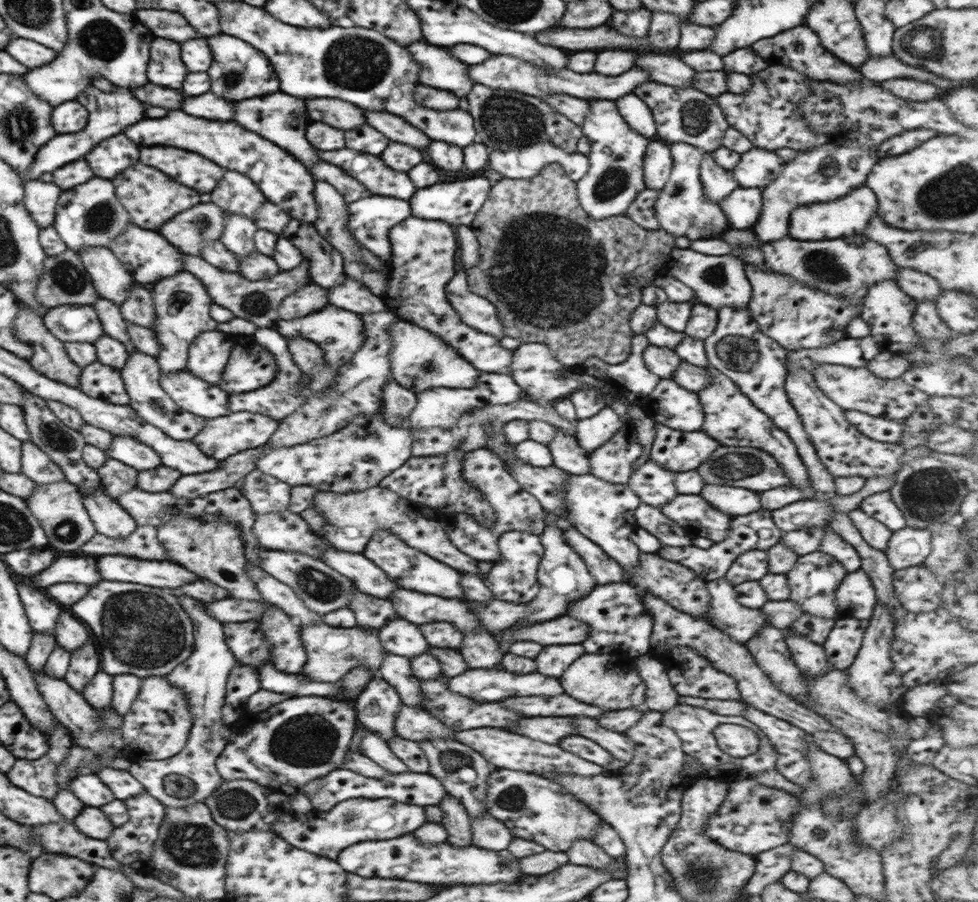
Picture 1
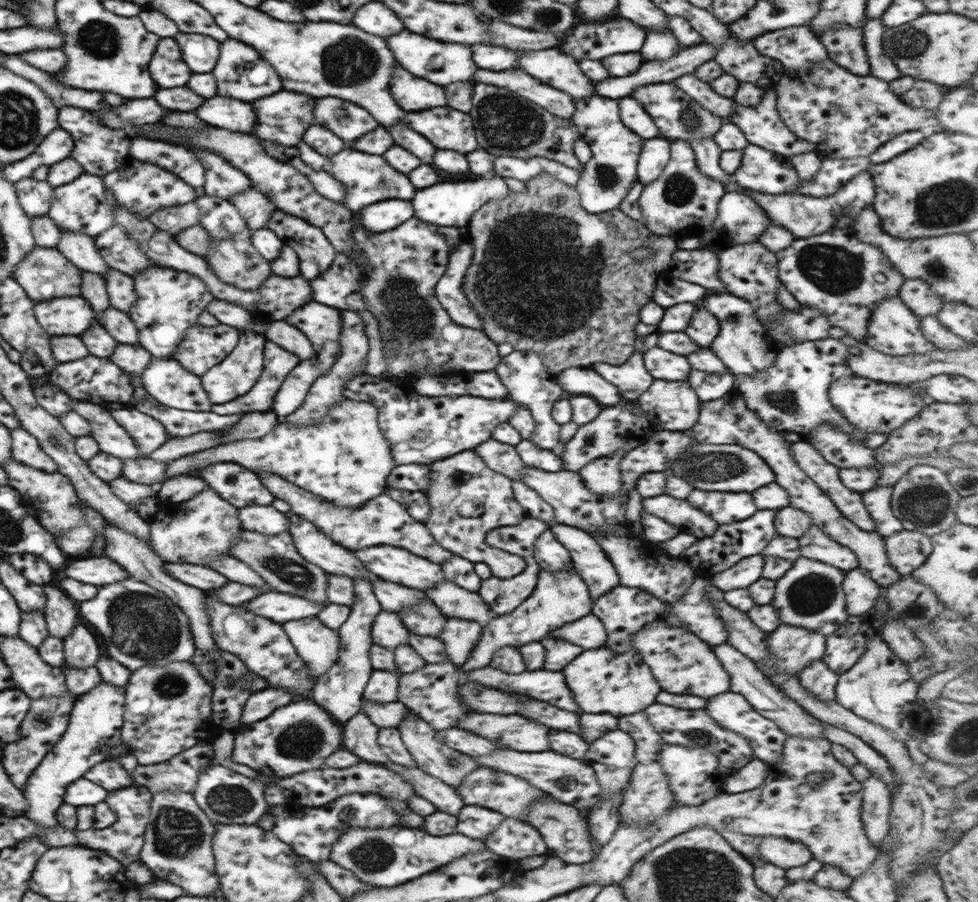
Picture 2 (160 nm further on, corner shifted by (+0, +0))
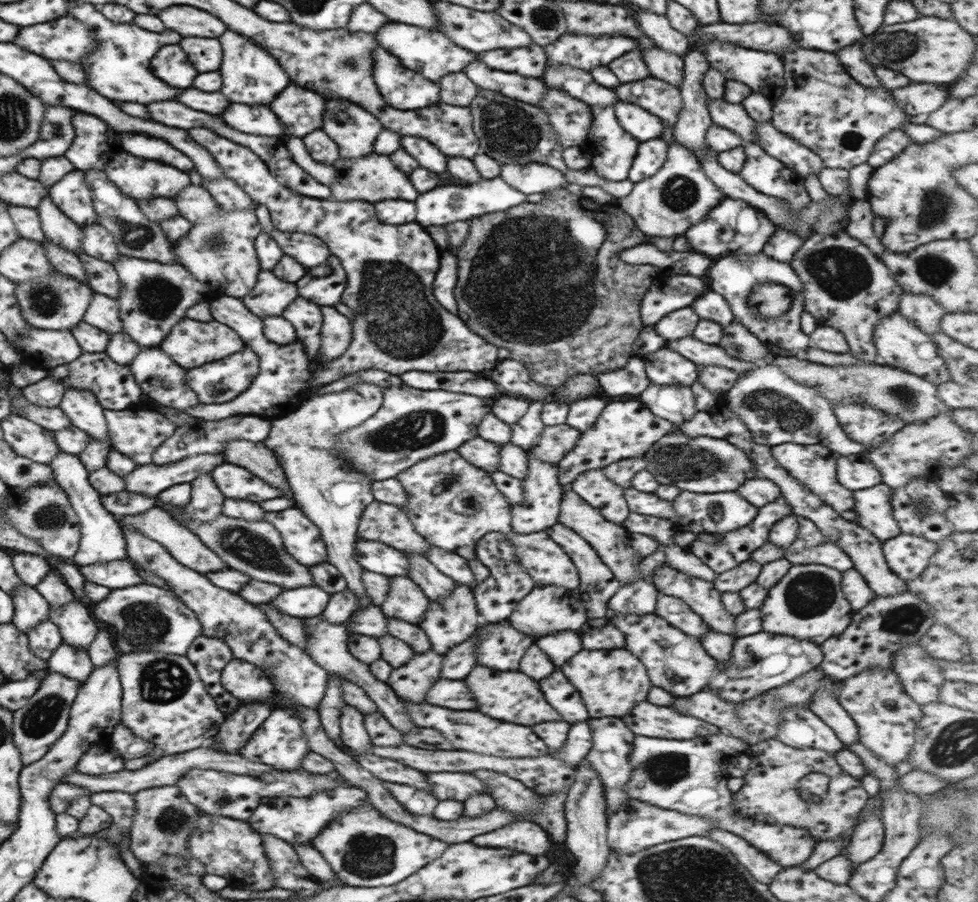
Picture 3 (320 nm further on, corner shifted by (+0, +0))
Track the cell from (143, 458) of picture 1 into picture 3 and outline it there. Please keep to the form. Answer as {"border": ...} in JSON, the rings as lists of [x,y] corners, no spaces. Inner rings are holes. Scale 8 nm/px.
{"border":[[[66,385],[59,407],[69,417],[72,425],[86,431],[90,437],[106,441],[111,446],[104,408],[90,391]]]}

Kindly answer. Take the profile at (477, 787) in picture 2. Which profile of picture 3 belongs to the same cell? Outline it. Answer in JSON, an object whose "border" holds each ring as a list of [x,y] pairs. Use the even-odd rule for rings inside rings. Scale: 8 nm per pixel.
{"border":[[[429,772],[425,774],[425,778],[431,784],[431,792],[439,801],[459,800],[464,802],[473,794],[489,794],[487,784],[471,773]]]}

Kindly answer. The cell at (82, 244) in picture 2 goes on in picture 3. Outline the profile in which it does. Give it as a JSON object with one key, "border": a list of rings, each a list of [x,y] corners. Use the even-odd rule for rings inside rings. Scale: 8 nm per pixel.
{"border":[[[48,197],[42,198],[35,208],[38,211],[42,231],[46,239],[54,244],[62,245],[76,256],[84,253],[81,249],[82,228],[69,219]]]}

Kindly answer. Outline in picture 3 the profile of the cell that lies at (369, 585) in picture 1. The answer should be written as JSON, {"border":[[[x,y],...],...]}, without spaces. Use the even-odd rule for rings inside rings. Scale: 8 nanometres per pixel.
{"border":[[[298,507],[265,512],[263,520],[274,525],[288,554],[300,564],[309,567],[327,561],[327,548],[320,529]]]}

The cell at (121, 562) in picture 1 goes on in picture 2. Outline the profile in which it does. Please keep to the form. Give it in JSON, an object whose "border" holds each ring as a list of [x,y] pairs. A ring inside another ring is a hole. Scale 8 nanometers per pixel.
{"border":[[[165,563],[165,570],[168,576],[176,578],[184,584],[194,586],[206,591],[214,591],[228,584],[228,580],[222,574],[215,572],[210,567],[194,563]]]}

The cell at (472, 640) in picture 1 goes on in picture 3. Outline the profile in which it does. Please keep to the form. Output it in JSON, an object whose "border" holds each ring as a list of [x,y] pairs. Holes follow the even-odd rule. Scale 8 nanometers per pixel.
{"border":[[[454,584],[454,590],[450,592],[446,600],[431,601],[424,620],[418,625],[422,631],[426,632],[426,637],[432,644],[432,651],[442,656],[448,654],[454,646],[466,642],[470,639],[481,624],[481,619],[475,604],[472,592],[473,588],[464,584]]]}

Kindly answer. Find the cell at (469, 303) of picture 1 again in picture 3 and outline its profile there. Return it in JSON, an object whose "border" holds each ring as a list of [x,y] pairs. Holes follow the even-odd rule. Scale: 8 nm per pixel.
{"border":[[[443,248],[440,266],[433,280],[433,295],[444,308],[457,314],[457,302],[453,295],[453,288],[457,284],[458,265],[454,254],[456,252],[453,250]]]}

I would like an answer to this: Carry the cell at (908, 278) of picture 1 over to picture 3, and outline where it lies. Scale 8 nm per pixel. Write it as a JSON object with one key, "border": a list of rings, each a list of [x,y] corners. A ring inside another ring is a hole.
{"border":[[[903,293],[899,300],[899,313],[913,322],[922,332],[936,334],[941,331],[940,323],[946,313],[933,298],[925,294]]]}

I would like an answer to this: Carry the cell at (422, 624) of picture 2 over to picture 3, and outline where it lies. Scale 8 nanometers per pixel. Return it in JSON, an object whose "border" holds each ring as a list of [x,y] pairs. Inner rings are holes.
{"border":[[[394,576],[390,577],[388,595],[379,608],[386,618],[396,618],[402,622],[419,625],[424,620],[430,602],[410,577]]]}

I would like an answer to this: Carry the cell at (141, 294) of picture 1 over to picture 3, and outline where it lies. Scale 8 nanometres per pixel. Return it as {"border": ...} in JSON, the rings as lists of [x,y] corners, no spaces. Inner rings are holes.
{"border":[[[80,253],[77,257],[84,265],[91,289],[116,300],[119,296],[119,278],[112,263],[86,253]]]}

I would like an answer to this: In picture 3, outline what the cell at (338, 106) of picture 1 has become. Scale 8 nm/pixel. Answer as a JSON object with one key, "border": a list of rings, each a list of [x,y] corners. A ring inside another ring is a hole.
{"border":[[[333,98],[324,110],[324,132],[338,144],[340,159],[348,160],[372,154],[382,124],[364,108]]]}

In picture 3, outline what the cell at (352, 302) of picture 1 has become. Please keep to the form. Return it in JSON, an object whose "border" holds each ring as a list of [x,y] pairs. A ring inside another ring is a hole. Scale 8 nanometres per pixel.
{"border":[[[330,255],[322,264],[307,269],[295,282],[300,297],[319,306],[334,306],[346,288],[347,274],[340,259]]]}

